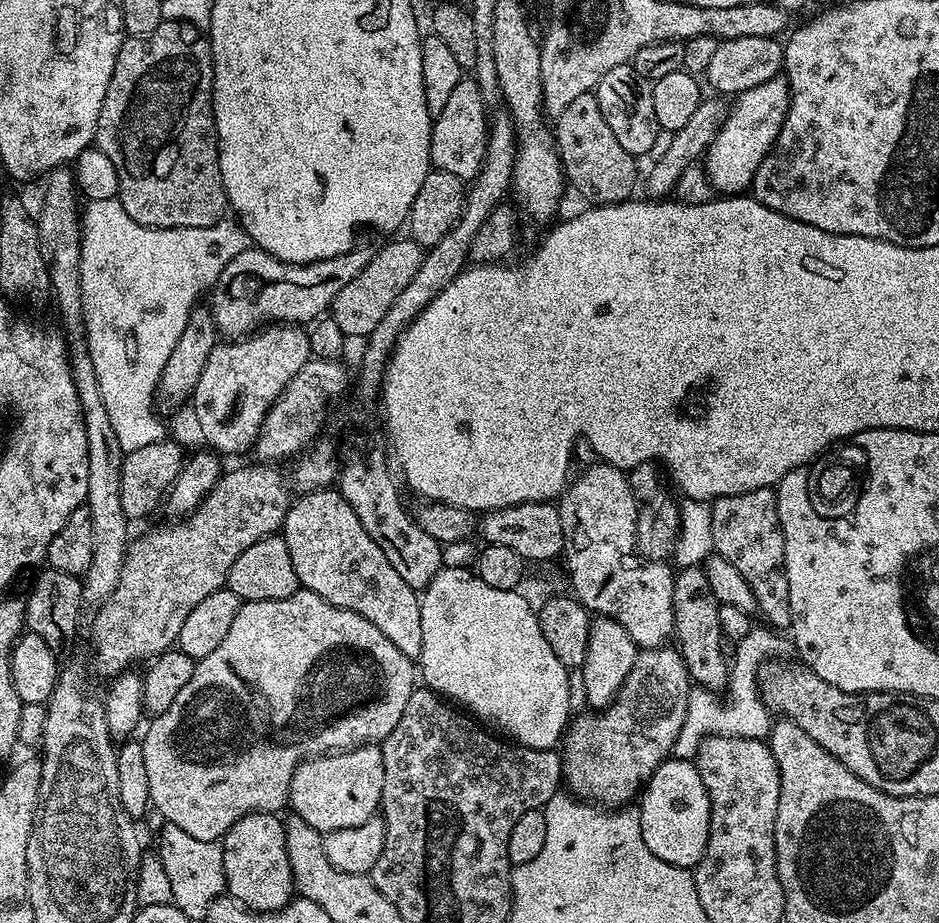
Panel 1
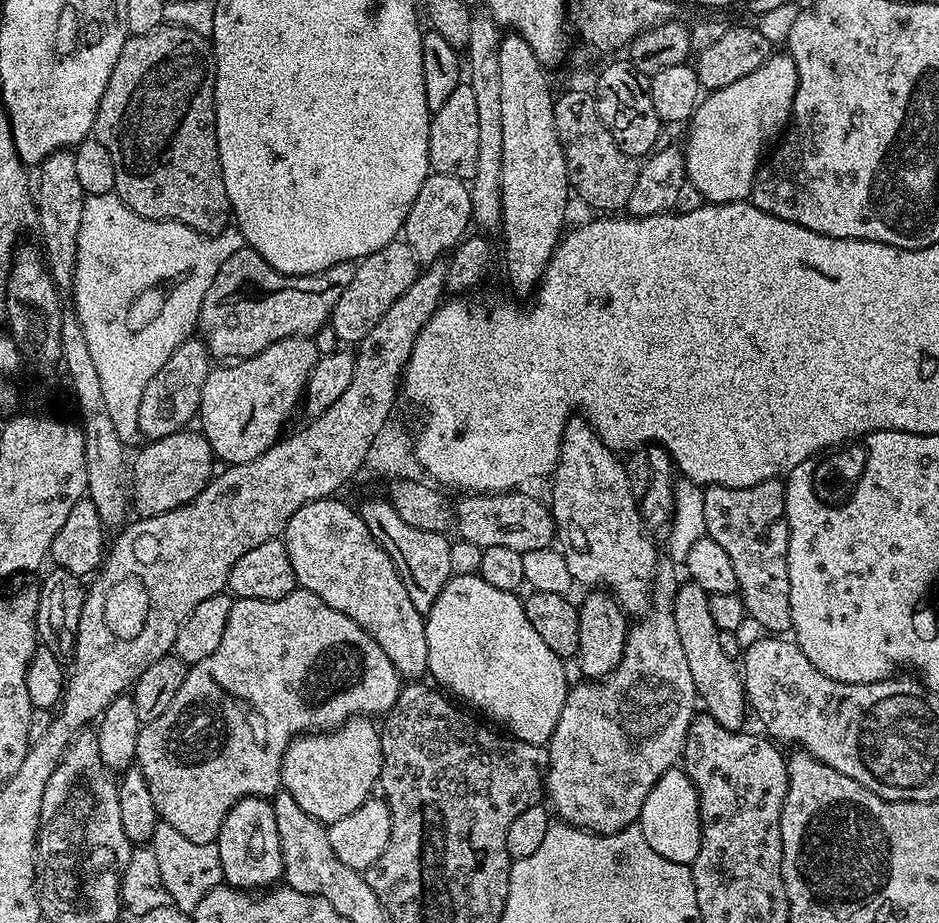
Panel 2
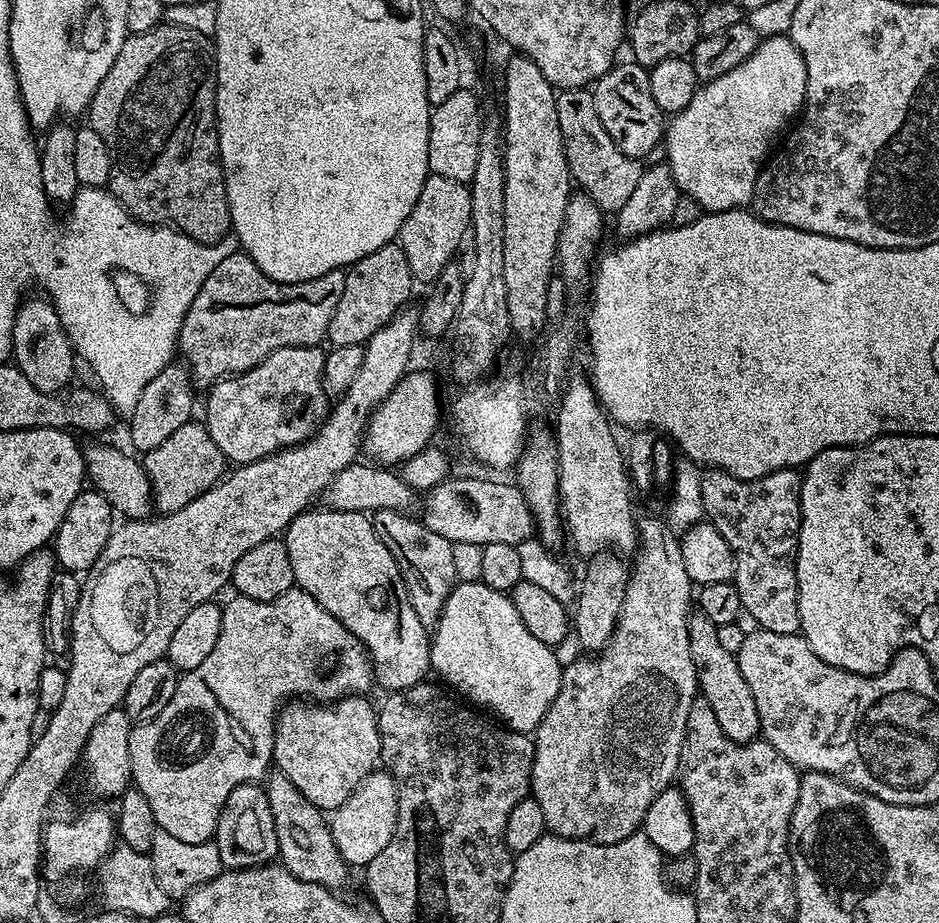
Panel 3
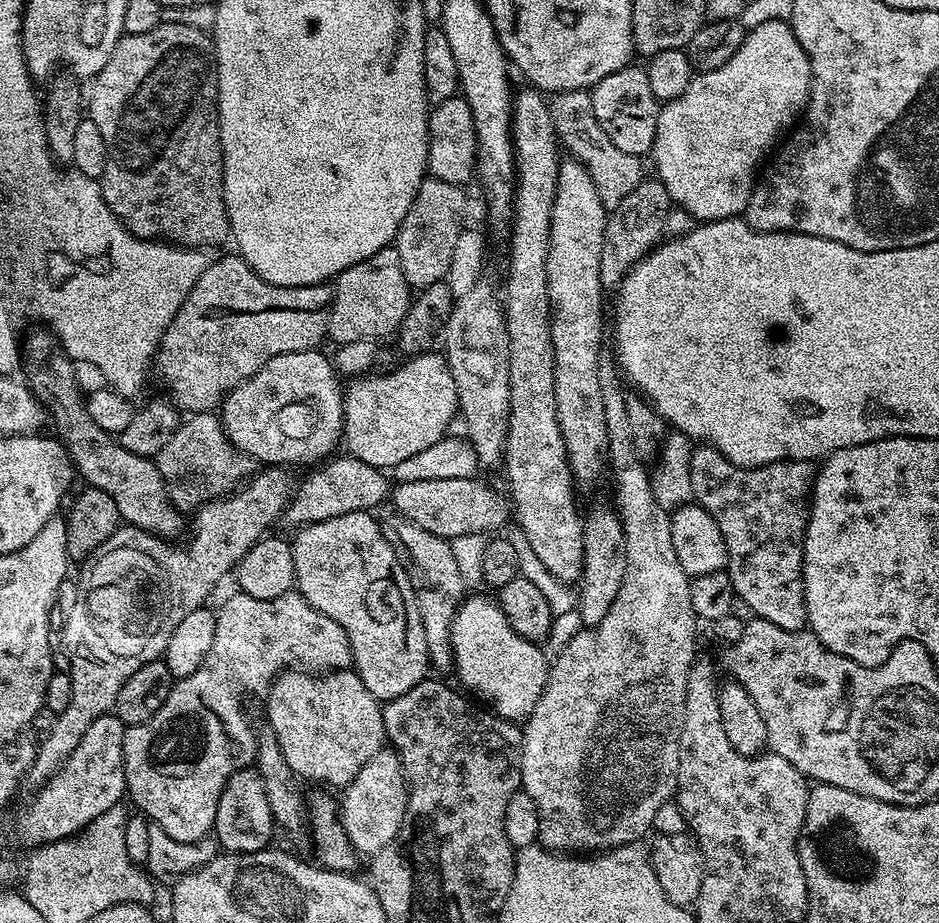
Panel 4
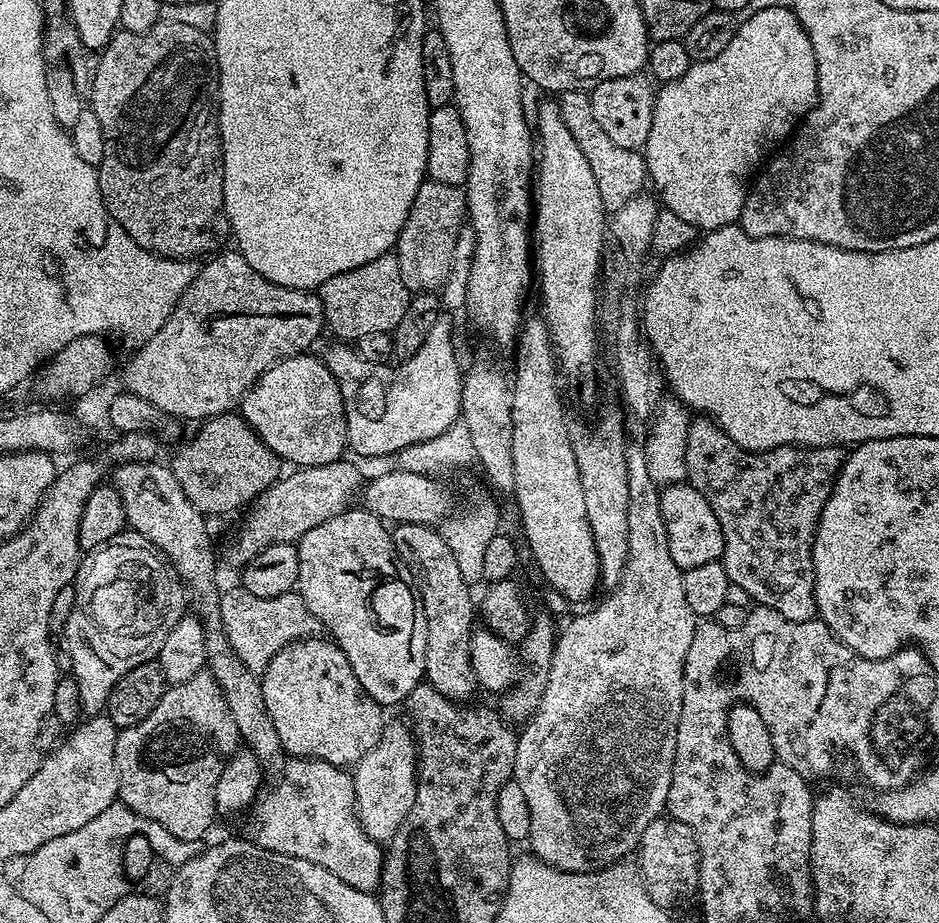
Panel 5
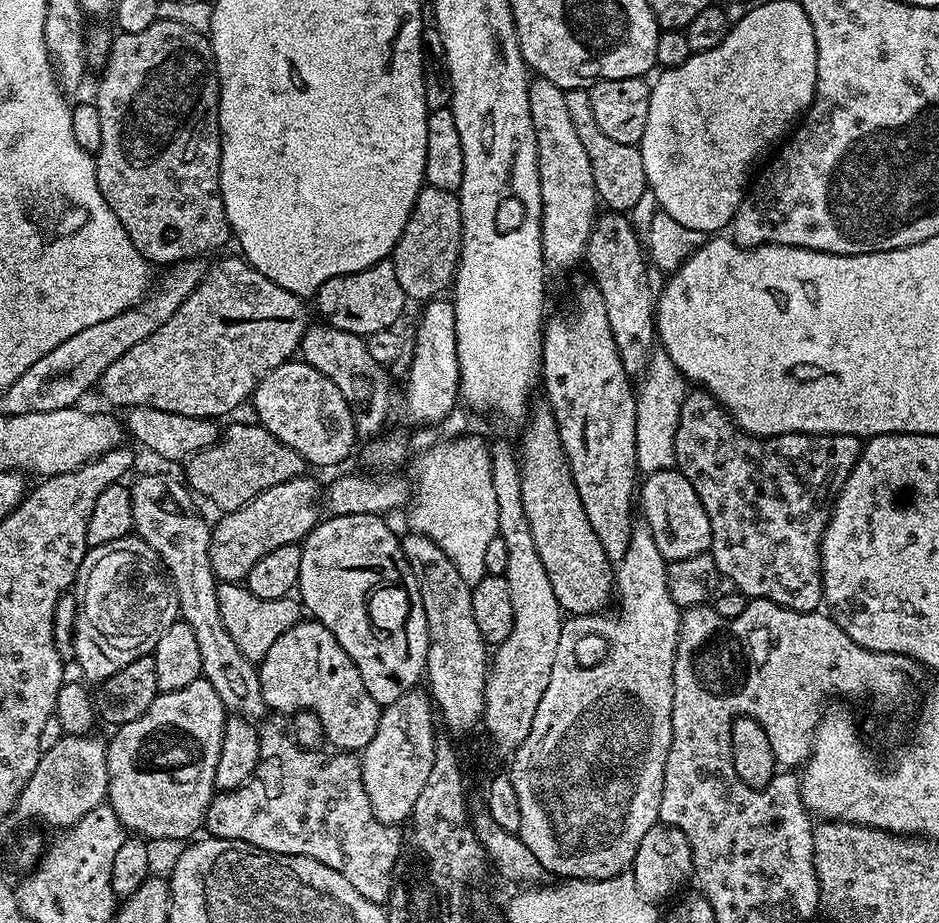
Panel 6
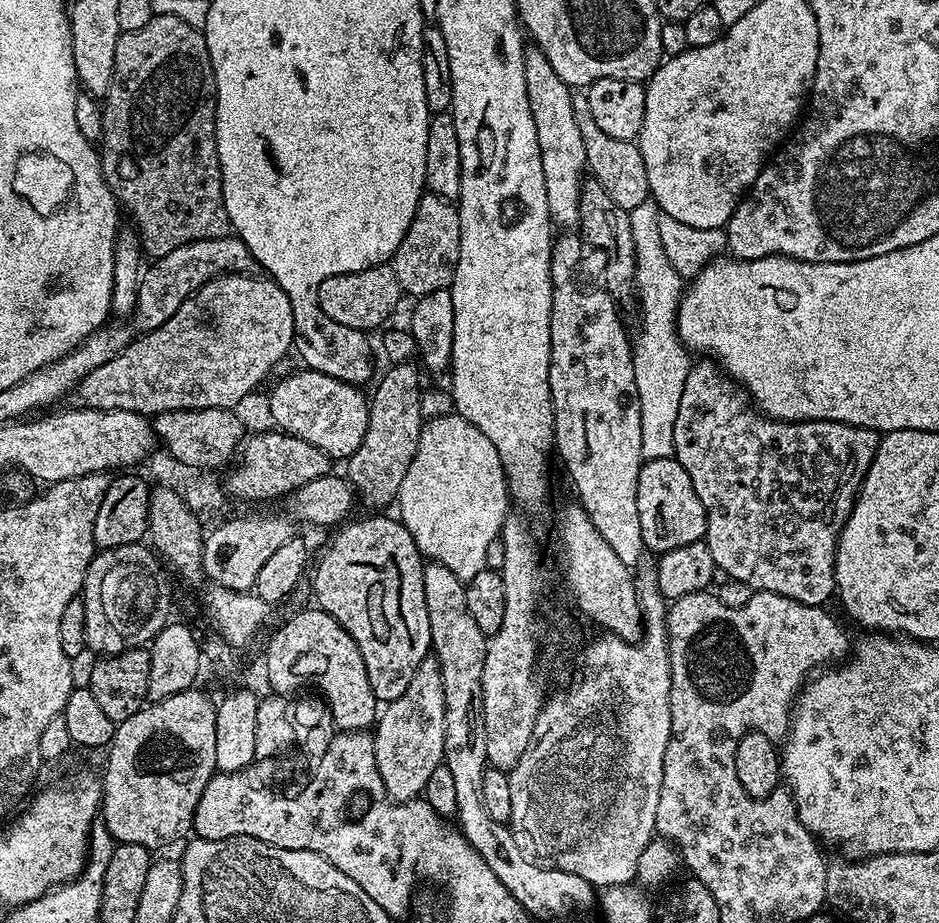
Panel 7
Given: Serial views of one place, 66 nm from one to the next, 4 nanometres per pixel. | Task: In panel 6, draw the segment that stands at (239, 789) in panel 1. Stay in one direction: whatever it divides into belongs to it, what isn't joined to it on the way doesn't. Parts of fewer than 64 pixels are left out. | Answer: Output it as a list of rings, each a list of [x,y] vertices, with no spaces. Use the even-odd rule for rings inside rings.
[[[221,583],[217,587],[217,598],[226,630],[236,640],[237,646],[244,652],[244,656],[253,662],[263,660],[266,650],[270,650],[270,646],[274,646],[274,642],[278,642],[278,638],[282,634],[286,634],[286,630],[299,624],[302,619],[301,605],[295,599],[292,601],[292,598],[288,596],[258,598],[258,594],[254,594],[243,583]],[[201,678],[182,690],[160,692],[141,717],[126,722],[112,732],[112,741],[109,739],[106,744],[109,774],[106,803],[113,808],[129,833],[149,841],[188,842],[197,835],[196,831],[204,828],[204,816],[217,791],[216,767],[218,754],[222,754],[225,719],[224,703],[210,682]]]

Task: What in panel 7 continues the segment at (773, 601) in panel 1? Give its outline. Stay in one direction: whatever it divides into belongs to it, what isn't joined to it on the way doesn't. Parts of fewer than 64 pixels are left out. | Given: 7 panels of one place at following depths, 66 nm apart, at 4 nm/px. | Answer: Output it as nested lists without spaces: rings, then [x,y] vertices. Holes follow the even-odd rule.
[[[697,359],[686,374],[686,386],[682,386],[682,402],[678,405],[678,418],[674,422],[674,458],[680,463],[682,470],[690,474],[690,482],[694,482],[694,494],[698,494],[706,510],[703,541],[708,545],[717,569],[727,579],[746,582],[746,586],[750,586],[753,592],[782,594],[806,606],[827,605],[829,603],[827,600],[833,599],[836,591],[836,543],[850,518],[856,496],[860,492],[860,483],[864,481],[864,475],[870,470],[870,462],[874,462],[874,454],[880,445],[880,438],[879,432],[842,422],[771,420],[754,407],[748,393],[731,376],[725,374],[715,360]]]

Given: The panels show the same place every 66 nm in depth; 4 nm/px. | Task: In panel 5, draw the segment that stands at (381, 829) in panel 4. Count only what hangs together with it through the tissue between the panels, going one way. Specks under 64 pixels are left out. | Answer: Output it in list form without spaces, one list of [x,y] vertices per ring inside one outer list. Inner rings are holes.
[[[385,723],[374,750],[367,752],[354,766],[356,816],[368,838],[377,842],[391,840],[406,814],[410,814],[410,806],[414,806],[418,753],[413,729],[405,724]]]

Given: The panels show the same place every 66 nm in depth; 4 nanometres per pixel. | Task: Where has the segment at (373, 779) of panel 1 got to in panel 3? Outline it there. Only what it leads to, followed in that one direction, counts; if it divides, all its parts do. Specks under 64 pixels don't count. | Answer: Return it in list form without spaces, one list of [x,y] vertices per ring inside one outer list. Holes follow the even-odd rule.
[[[364,694],[355,696],[343,696],[335,702],[288,702],[280,709],[280,715],[276,717],[276,737],[274,738],[274,750],[272,758],[275,767],[302,795],[321,810],[335,810],[341,808],[354,794],[354,790],[371,772],[381,763],[380,735],[378,734],[378,712],[368,701]]]

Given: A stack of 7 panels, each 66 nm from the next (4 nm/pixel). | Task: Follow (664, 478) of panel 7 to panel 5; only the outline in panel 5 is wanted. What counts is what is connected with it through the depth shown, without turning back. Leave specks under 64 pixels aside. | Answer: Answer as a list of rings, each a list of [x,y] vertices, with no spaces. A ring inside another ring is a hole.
[[[670,484],[661,491],[662,522],[666,524],[666,538],[670,546],[670,558],[681,570],[694,566],[706,566],[706,562],[720,560],[724,555],[724,535],[710,502],[698,494],[691,484]]]

